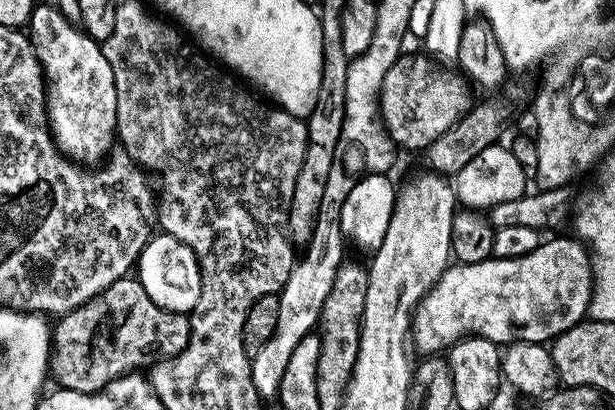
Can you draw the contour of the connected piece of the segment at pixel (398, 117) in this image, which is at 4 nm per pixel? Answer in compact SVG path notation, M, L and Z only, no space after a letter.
M399 57L385 76L385 84L379 93L379 112L396 147L415 150L419 146L419 130L427 140L434 140L466 116L473 105L472 87L468 79L458 73L444 77L431 74L433 62L430 57L407 57Z

